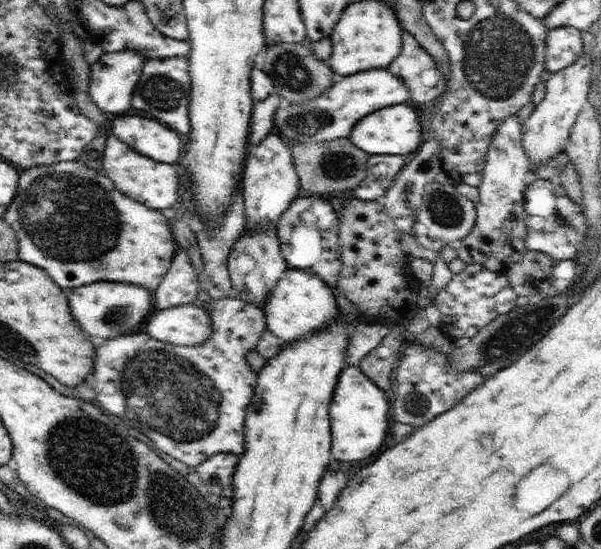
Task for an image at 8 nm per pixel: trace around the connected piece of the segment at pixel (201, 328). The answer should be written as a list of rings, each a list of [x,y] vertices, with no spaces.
[[[191,303],[152,312],[146,332],[162,342],[192,346],[205,342],[211,330],[209,313]]]

